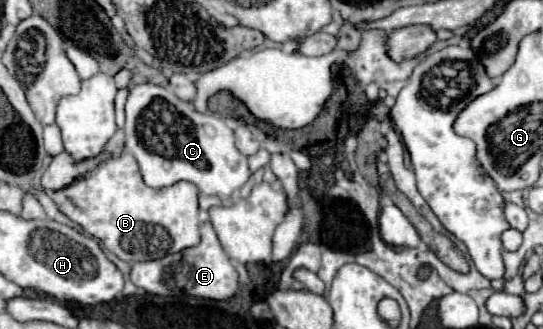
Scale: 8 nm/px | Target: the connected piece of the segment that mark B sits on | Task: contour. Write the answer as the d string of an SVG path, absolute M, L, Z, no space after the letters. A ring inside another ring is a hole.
M122 153L114 159L108 159L100 167L96 167L86 179L78 181L76 185L70 185L62 191L50 193L52 201L58 205L58 209L74 223L82 227L82 231L90 237L96 237L104 249L114 253L122 261L150 261L160 259L168 253L178 253L182 249L194 247L200 241L200 221L198 221L198 189L196 185L188 181L180 181L172 187L164 189L152 189L148 187L138 171L138 163L132 155Z

